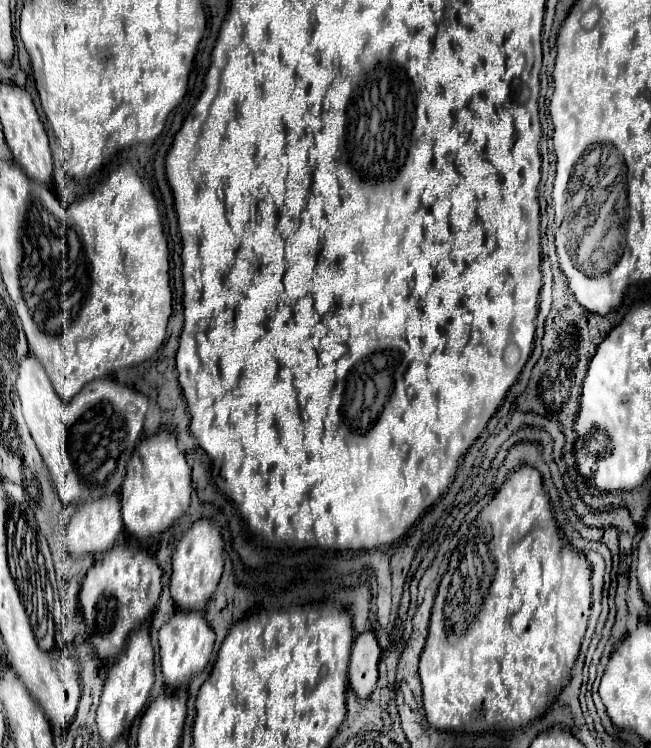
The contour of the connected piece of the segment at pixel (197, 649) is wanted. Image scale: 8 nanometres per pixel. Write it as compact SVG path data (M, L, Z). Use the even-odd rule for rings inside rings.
M178 610L162 628L158 634L158 642L160 642L160 664L162 664L162 674L166 680L168 688L176 688L176 686L184 686L188 684L188 680L202 672L210 660L212 654L212 646L214 646L214 630L212 626L206 622L204 612L184 612Z

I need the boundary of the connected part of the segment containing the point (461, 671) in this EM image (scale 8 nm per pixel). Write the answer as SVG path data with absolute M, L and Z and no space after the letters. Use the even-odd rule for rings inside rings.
M528 464L516 466L504 478L500 488L492 496L492 500L482 508L478 518L474 520L474 524L470 524L466 548L458 552L456 562L454 560L450 562L446 574L440 580L440 588L438 588L434 608L432 608L428 640L426 640L422 658L420 658L422 700L424 700L424 710L428 714L428 724L432 728L436 728L436 730L466 730L466 732L488 732L488 730L494 730L494 728L498 728L498 730L502 730L502 728L518 730L518 728L526 726L528 722L532 722L534 718L542 716L546 712L546 708L556 700L560 690L568 684L570 670L576 662L576 656L578 656L578 650L580 650L580 644L582 644L582 636L586 632L588 616L590 616L592 566L590 566L590 562L584 554L572 552L572 548L566 548L566 546L560 546L560 548L552 546L552 540L554 540L558 530L560 528L556 528L556 518L554 518L546 488L542 484L542 476L534 466L528 466ZM468 548L472 548L472 566L464 564L464 560L470 556Z

